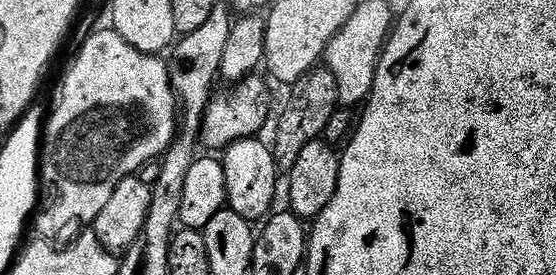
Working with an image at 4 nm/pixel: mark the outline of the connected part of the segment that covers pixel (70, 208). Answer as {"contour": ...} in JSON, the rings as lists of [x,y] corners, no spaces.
{"contour":[[[95,30],[91,34],[83,41],[82,48],[79,49],[78,56],[74,59],[74,64],[67,69],[66,76],[62,79],[62,92],[58,95],[58,104],[55,105],[54,112],[49,112],[44,124],[44,134],[41,136],[40,198],[32,216],[32,227],[38,230],[37,238],[39,240],[52,243],[59,249],[73,243],[83,231],[93,228],[96,217],[100,217],[100,212],[104,210],[104,205],[108,205],[112,193],[116,193],[116,185],[120,185],[120,181],[137,176],[141,172],[138,171],[141,167],[148,166],[150,162],[153,164],[155,161],[161,160],[169,150],[170,144],[173,143],[180,126],[180,108],[170,84],[170,68],[167,60],[137,51],[135,47],[128,45],[128,41],[124,41],[124,37],[120,37],[115,30]]]}

